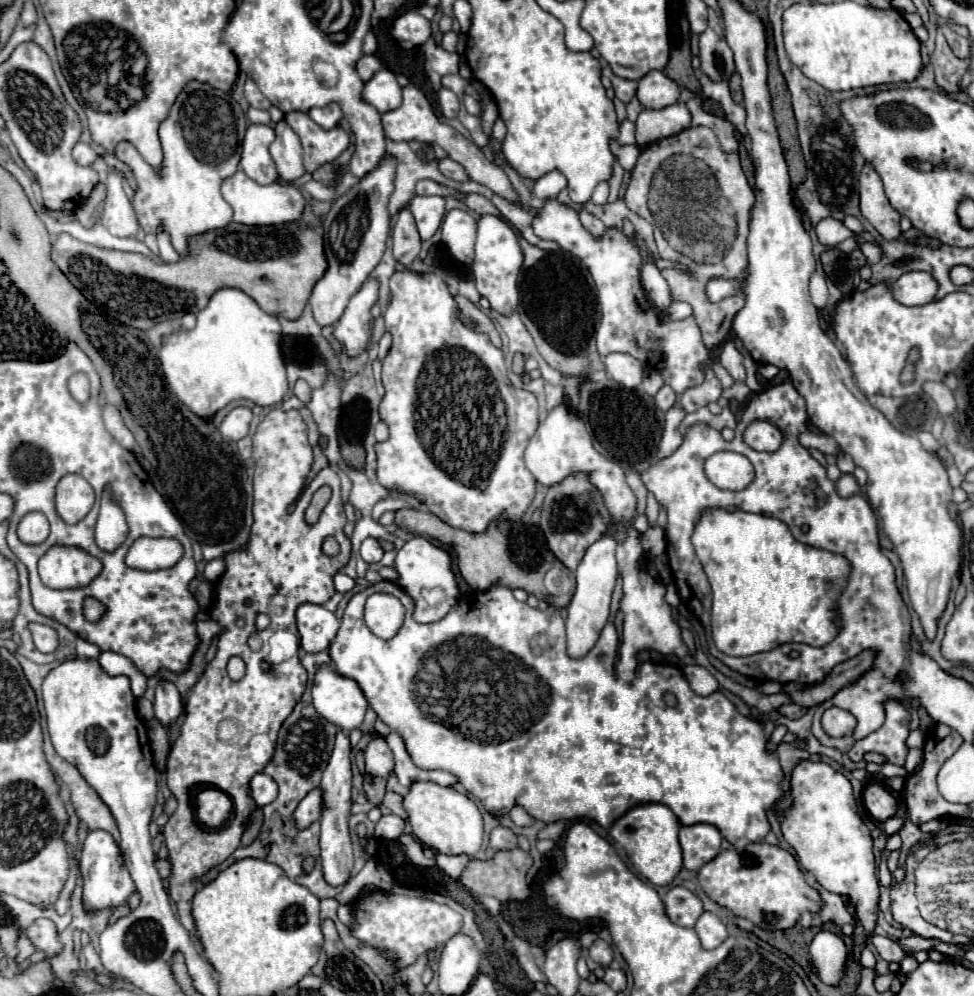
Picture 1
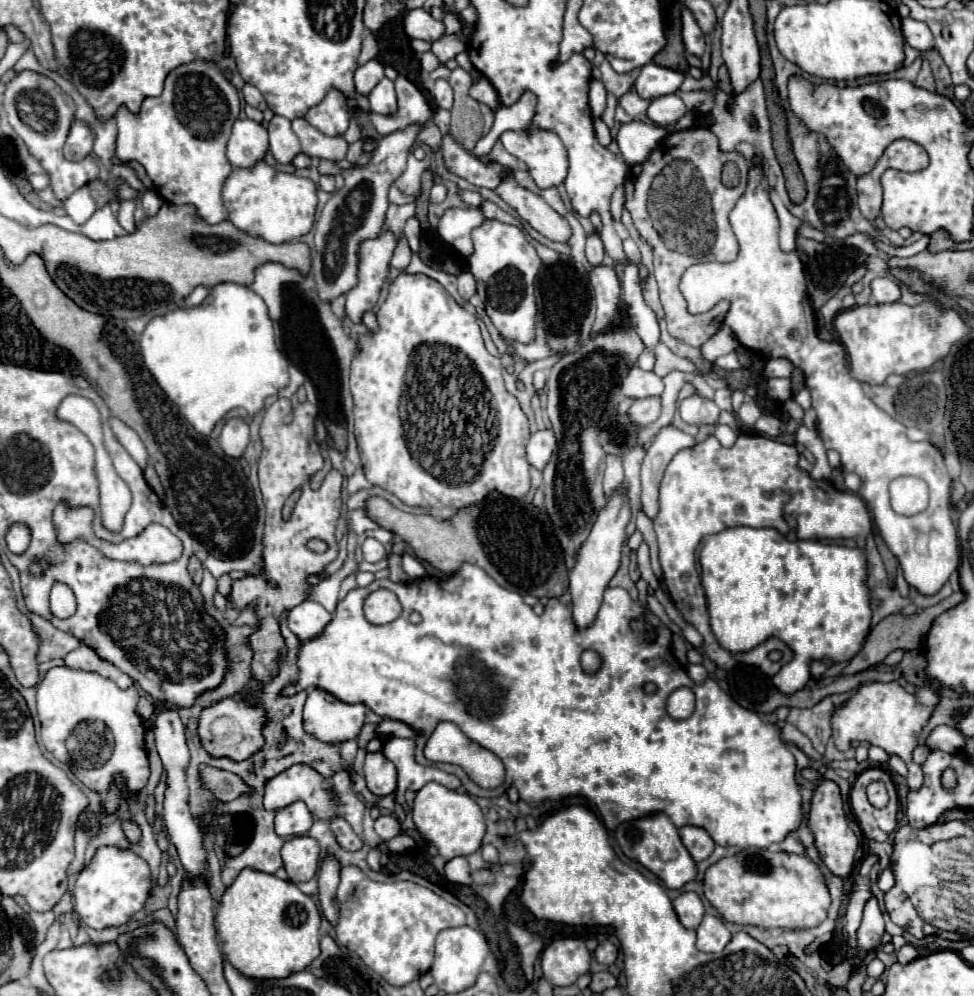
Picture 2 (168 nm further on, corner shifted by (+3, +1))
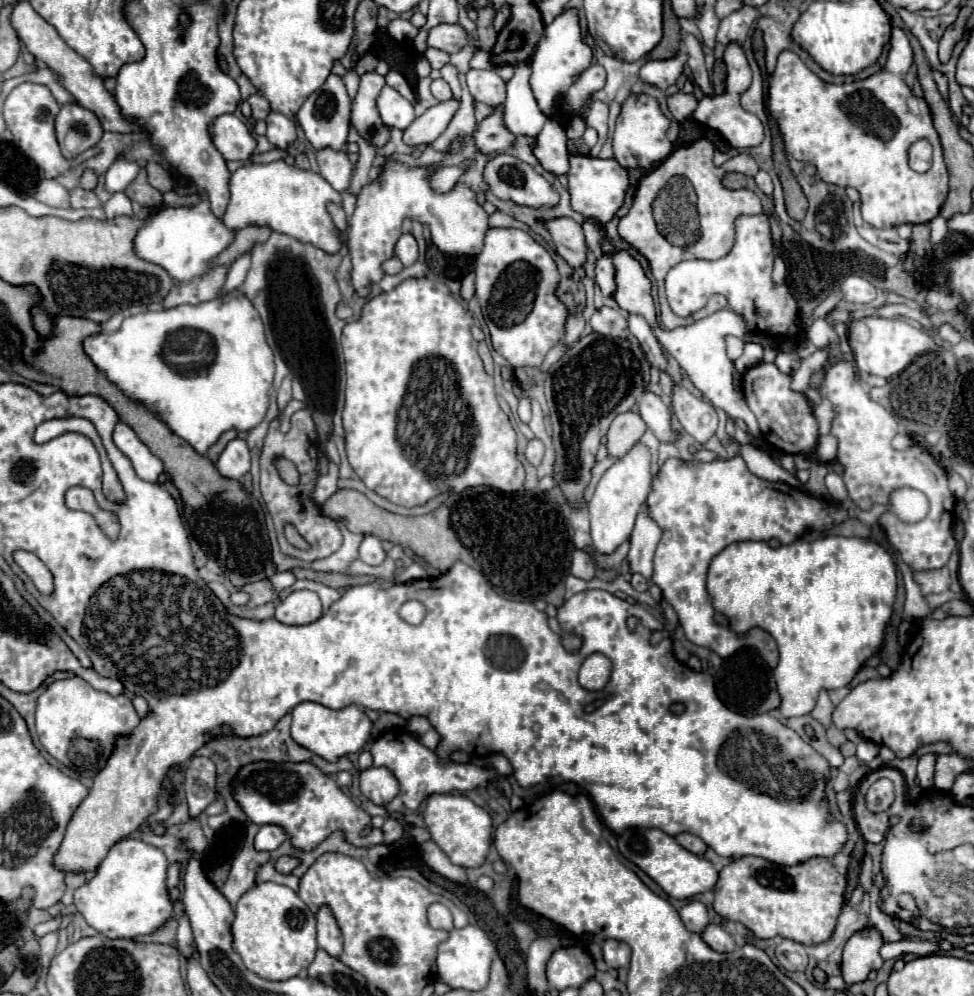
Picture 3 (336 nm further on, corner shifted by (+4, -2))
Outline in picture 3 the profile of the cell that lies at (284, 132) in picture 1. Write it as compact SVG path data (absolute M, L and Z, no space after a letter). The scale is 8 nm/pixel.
M270 112L266 118L266 124L268 124L266 138L276 148L286 150L296 140L296 124L288 116L284 116L280 112Z

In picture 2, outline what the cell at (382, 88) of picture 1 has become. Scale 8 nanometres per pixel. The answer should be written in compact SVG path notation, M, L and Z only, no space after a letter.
M381 79L367 97L369 97L369 103L371 103L371 111L373 113L391 115L391 113L397 111L395 87L393 87L393 81L389 81L389 79Z

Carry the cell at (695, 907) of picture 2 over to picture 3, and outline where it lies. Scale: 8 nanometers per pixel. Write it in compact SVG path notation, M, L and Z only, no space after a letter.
M690 902L680 910L680 918L686 926L686 930L694 932L694 934L702 934L704 928L710 924L708 920L708 910L702 902Z

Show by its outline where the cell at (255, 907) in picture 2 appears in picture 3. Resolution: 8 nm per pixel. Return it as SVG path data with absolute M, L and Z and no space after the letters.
M260 882L238 900L236 910L232 924L234 948L250 972L264 980L288 980L308 968L318 950L316 916L294 890L274 882Z

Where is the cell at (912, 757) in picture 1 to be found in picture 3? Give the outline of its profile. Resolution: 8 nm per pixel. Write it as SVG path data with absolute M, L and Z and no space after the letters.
M926 754L918 760L918 780L924 790L934 786L934 764L936 764L934 760L936 760L934 754Z

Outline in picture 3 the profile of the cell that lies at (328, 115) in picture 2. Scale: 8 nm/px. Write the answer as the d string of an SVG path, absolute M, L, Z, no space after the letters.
M330 74L328 80L324 82L324 86L320 90L312 92L304 100L304 104L296 112L296 120L314 150L322 150L322 148L344 150L348 132L350 132L350 98L348 98L342 78L336 74Z

